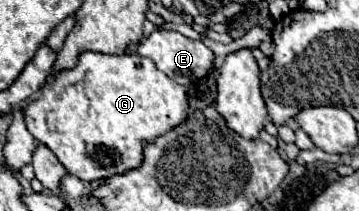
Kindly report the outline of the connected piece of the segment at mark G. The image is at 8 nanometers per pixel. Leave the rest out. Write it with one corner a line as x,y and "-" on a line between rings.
91,51
79,55
75,69
61,71
49,79
43,91
25,103
23,111
29,133
57,155
67,173
81,181
107,179
139,167
147,143
191,117
191,107
187,107
187,89
159,71
151,59
133,53
105,55

